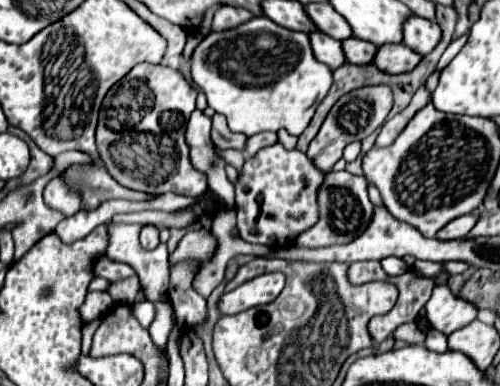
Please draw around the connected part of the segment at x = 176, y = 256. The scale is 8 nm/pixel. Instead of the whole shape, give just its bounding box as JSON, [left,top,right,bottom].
[170,229,216,263]

